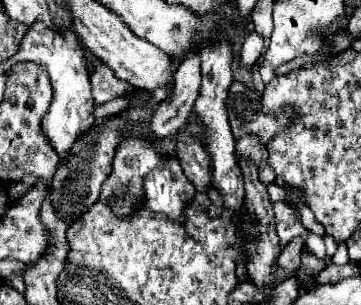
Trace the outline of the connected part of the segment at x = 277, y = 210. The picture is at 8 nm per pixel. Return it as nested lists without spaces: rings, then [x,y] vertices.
[[[276,202],[274,204],[274,216],[278,216],[278,220],[282,220],[286,224],[298,222],[298,216],[294,214],[294,208],[288,202]]]

